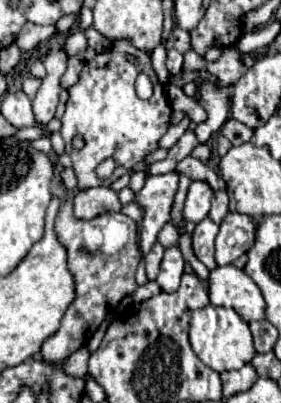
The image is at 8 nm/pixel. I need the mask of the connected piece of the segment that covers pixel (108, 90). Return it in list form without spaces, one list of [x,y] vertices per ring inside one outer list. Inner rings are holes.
[[[128,38],[114,40],[112,48],[96,54],[94,60],[86,62],[78,82],[68,88],[68,94],[70,98],[66,102],[66,112],[62,116],[60,134],[66,142],[66,154],[72,158],[72,168],[78,178],[78,190],[86,190],[92,186],[110,186],[116,178],[132,170],[150,152],[154,152],[158,148],[158,140],[166,134],[170,126],[172,108],[168,104],[164,84],[158,82],[158,76],[150,64],[150,56],[144,50],[132,46]],[[126,54],[136,56],[138,66],[130,64],[126,60]],[[138,72],[144,72],[154,86],[154,94],[148,100],[138,98],[134,90]],[[76,134],[84,136],[86,144],[82,150],[72,148],[72,138]],[[108,158],[114,158],[116,168],[110,178],[100,180],[96,176],[96,166]]]

